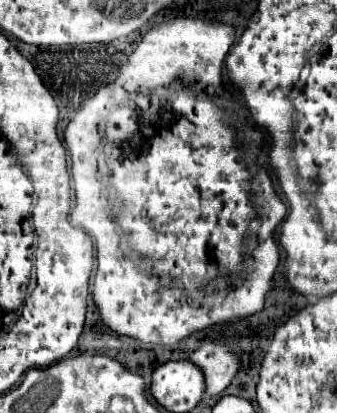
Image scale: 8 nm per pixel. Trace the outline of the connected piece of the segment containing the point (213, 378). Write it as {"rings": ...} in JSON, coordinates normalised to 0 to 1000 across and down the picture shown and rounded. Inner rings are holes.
{"rings":[[[599,828],[599,838],[558,862],[611,920],[611,954],[647,959],[671,944],[712,891],[712,867],[688,857],[665,828]]]}

